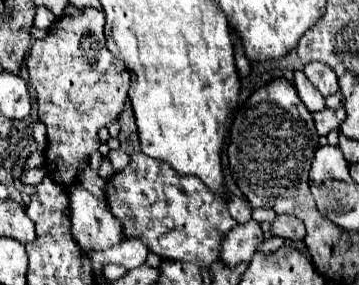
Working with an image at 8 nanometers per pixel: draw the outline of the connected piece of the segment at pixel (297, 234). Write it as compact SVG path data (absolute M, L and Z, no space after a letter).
M279 215L271 225L271 233L285 237L285 239L291 239L291 241L299 241L299 239L305 237L305 225L297 217Z

